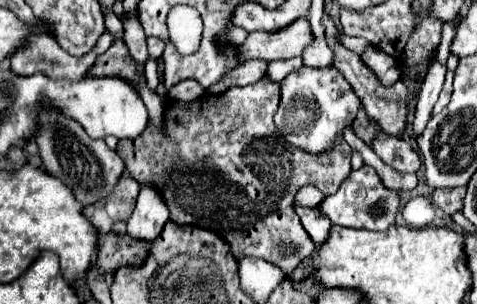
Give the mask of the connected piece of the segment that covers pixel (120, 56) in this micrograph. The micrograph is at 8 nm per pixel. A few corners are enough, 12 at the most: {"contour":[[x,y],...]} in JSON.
{"contour":[[123,41],[97,57],[91,75],[117,75],[137,85],[137,67]]}

